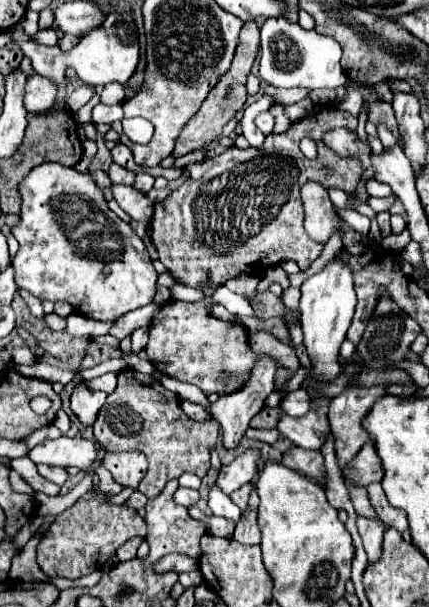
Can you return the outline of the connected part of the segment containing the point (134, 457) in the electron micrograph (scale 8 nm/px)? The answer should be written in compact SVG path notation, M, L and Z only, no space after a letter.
M137 450L135 452L119 452L119 454L107 452L105 458L101 460L101 464L113 474L117 484L121 484L123 488L131 488L131 490L137 490L139 480L147 472L147 460Z

